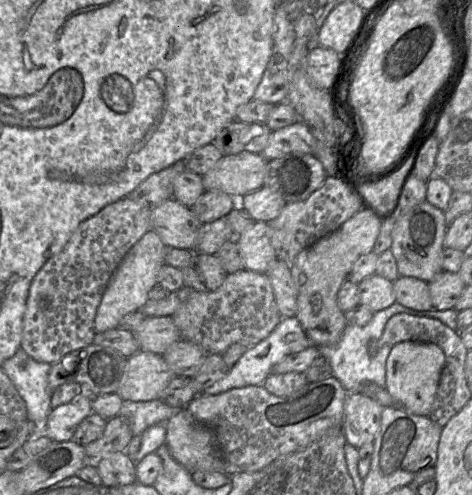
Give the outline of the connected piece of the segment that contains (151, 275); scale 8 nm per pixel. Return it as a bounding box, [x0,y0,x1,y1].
[94,228,167,333]

